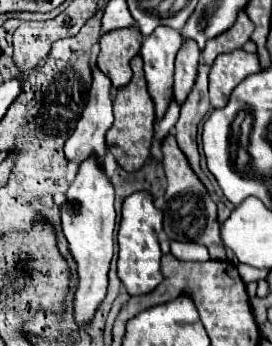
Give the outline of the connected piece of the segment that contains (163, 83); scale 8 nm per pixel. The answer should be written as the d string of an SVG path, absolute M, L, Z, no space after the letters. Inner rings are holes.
M158 26L150 36L144 38L140 56L144 58L144 74L148 90L154 96L156 116L162 118L170 100L174 84L174 58L180 48L180 32L168 26Z

